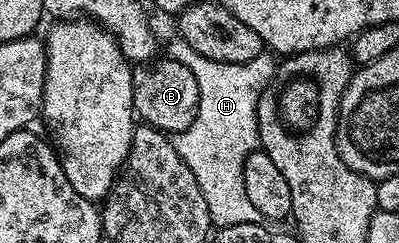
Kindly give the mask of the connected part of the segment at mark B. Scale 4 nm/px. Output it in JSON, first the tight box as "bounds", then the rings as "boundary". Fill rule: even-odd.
{"bounds":[132,58,198,132],"boundary":[[[171,58],[163,59],[157,59],[151,66],[140,66],[133,71],[132,107],[143,123],[157,128],[159,132],[184,132],[198,114],[198,82],[194,82],[194,74],[190,74],[190,70],[182,62]],[[152,66],[153,68],[148,68]]]}

